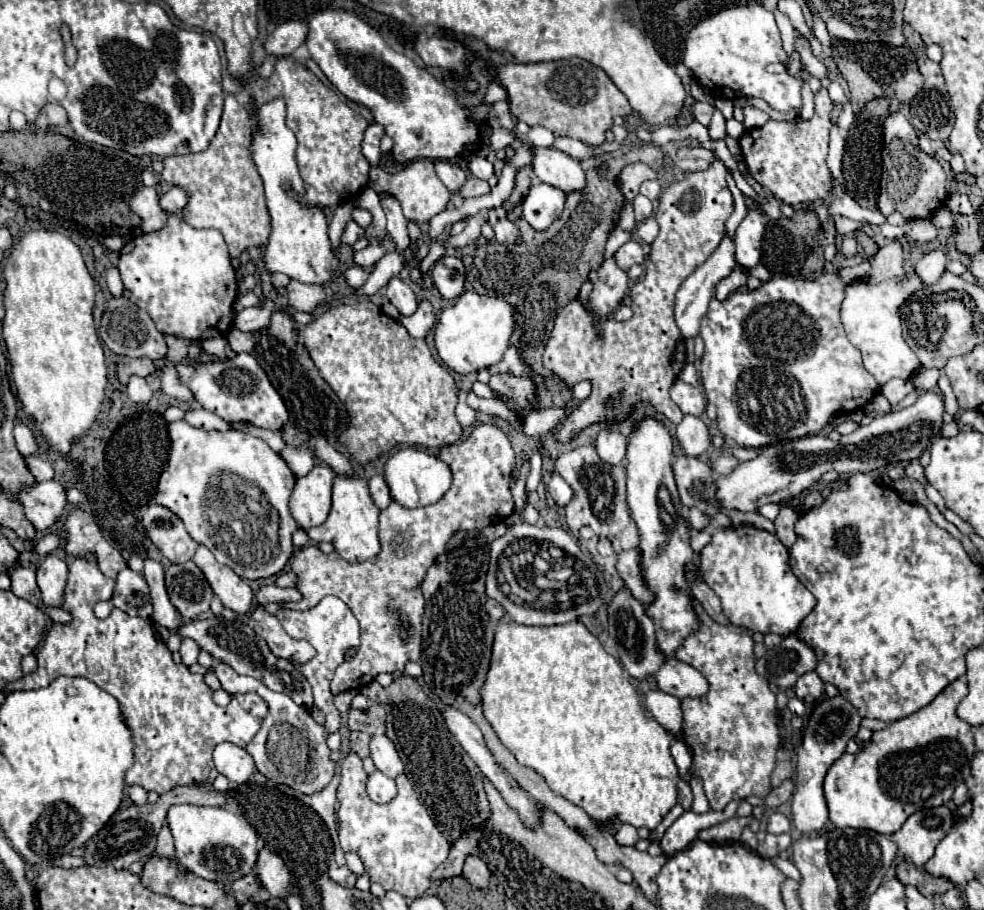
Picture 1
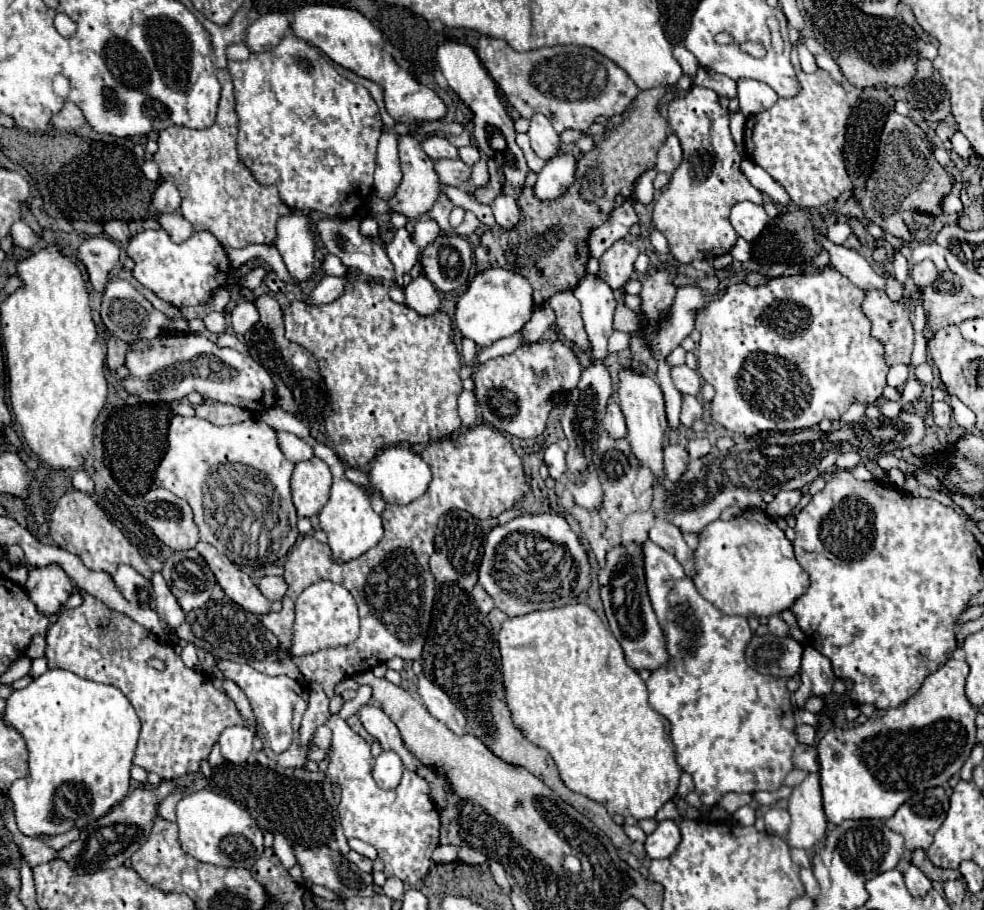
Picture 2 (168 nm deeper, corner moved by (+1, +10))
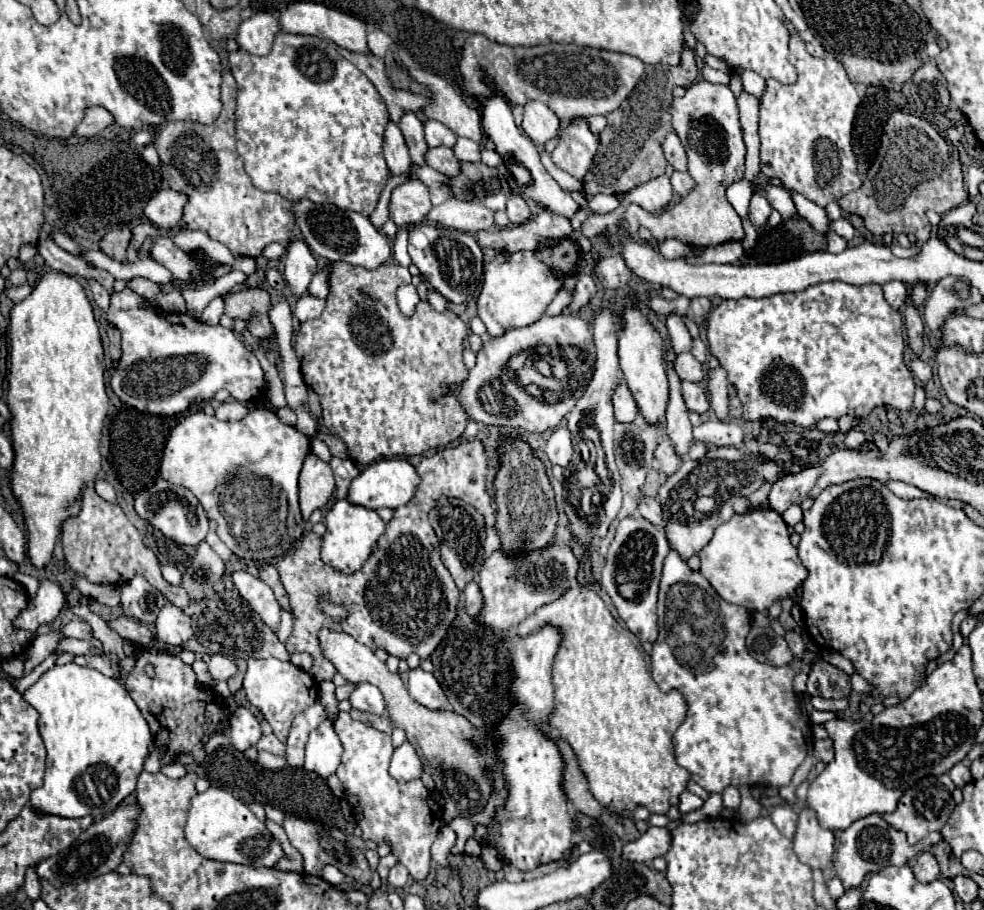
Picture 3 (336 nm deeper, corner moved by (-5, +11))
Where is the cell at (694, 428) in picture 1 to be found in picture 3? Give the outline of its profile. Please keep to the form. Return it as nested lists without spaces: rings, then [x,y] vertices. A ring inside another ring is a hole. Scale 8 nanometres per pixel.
[[[681,382],[681,394],[683,394],[683,400],[689,410],[693,410],[697,414],[703,414],[709,410],[709,400],[707,400],[705,388],[701,384]]]

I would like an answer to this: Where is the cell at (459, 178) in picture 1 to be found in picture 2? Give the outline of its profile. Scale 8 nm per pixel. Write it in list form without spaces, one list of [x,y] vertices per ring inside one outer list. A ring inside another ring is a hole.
[[[431,135],[431,137],[427,137],[423,141],[423,151],[433,161],[439,161],[439,159],[459,159],[457,147],[453,147],[445,137],[437,137],[437,135]]]

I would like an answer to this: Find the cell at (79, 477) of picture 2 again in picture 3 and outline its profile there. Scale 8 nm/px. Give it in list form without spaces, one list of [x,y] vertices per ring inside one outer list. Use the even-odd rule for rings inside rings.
[[[97,480],[97,482],[95,482],[95,492],[97,492],[103,500],[107,500],[107,502],[111,502],[111,504],[117,504],[115,490],[113,490],[113,486],[111,486],[109,482],[105,482],[105,480]]]

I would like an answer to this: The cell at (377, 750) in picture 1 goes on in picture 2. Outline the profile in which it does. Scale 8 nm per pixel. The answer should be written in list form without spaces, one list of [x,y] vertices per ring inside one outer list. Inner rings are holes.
[[[363,705],[359,709],[359,719],[363,727],[367,729],[367,733],[379,741],[383,751],[395,751],[407,769],[415,769],[417,765],[415,755],[405,747],[397,725],[381,709],[373,705]]]

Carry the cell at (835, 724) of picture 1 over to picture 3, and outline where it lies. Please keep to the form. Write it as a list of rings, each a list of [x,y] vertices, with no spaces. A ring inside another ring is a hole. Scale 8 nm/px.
[[[803,808],[799,812],[799,824],[793,838],[797,858],[807,864],[809,868],[825,870],[831,864],[835,852],[835,838],[833,832],[823,830],[815,818],[815,812]]]

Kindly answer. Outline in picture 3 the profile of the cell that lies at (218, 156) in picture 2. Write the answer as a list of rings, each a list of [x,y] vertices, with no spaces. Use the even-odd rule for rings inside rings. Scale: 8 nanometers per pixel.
[[[223,72],[221,84],[221,104],[223,110],[213,124],[199,124],[199,122],[167,122],[161,134],[153,140],[153,146],[161,158],[161,172],[165,182],[171,190],[181,192],[187,196],[183,208],[183,222],[189,230],[201,230],[211,240],[225,244],[233,256],[251,256],[257,258],[265,246],[279,242],[287,246],[293,236],[295,220],[291,218],[289,206],[291,202],[279,196],[277,192],[263,192],[257,190],[243,170],[243,160],[235,152],[235,98],[237,98],[237,84],[231,72]]]

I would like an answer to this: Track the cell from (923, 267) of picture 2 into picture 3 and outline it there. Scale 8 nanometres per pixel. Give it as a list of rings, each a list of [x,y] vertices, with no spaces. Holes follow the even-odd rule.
[[[917,282],[913,288],[911,288],[911,302],[915,308],[919,308],[927,298],[927,286],[923,282]]]

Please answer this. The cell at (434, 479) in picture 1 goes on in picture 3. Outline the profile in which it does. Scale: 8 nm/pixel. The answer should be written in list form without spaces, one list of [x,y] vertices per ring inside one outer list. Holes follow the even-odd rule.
[[[389,458],[389,460],[379,460],[367,466],[357,478],[351,480],[349,490],[347,490],[347,500],[355,506],[363,506],[369,510],[379,510],[379,508],[397,508],[407,504],[417,490],[419,476],[415,468],[405,460],[405,458]]]

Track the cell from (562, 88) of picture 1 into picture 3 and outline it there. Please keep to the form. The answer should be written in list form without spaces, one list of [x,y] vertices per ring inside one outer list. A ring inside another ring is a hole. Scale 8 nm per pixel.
[[[471,34],[465,40],[459,72],[463,88],[479,98],[501,94],[511,104],[541,100],[561,120],[589,118],[609,114],[637,86],[645,64],[629,54],[581,48],[575,44],[545,44],[545,46],[505,46],[487,40],[481,34]]]

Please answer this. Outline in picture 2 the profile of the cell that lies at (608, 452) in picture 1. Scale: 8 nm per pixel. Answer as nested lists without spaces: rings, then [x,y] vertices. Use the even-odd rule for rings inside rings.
[[[609,401],[607,413],[603,417],[603,425],[605,425],[605,431],[611,439],[623,439],[625,437],[625,419],[623,419],[621,407],[615,401]]]

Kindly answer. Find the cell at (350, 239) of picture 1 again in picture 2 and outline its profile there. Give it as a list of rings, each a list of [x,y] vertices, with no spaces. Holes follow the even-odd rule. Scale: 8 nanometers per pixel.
[[[365,217],[365,219],[361,221],[361,233],[363,233],[365,237],[379,237],[379,225],[375,223],[373,217]]]

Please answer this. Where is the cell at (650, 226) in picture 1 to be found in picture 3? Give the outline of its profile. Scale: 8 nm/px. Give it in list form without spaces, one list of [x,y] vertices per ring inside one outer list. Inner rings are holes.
[[[665,240],[659,244],[659,252],[665,256],[665,258],[681,258],[681,256],[695,256],[691,252],[691,248],[679,240]]]

